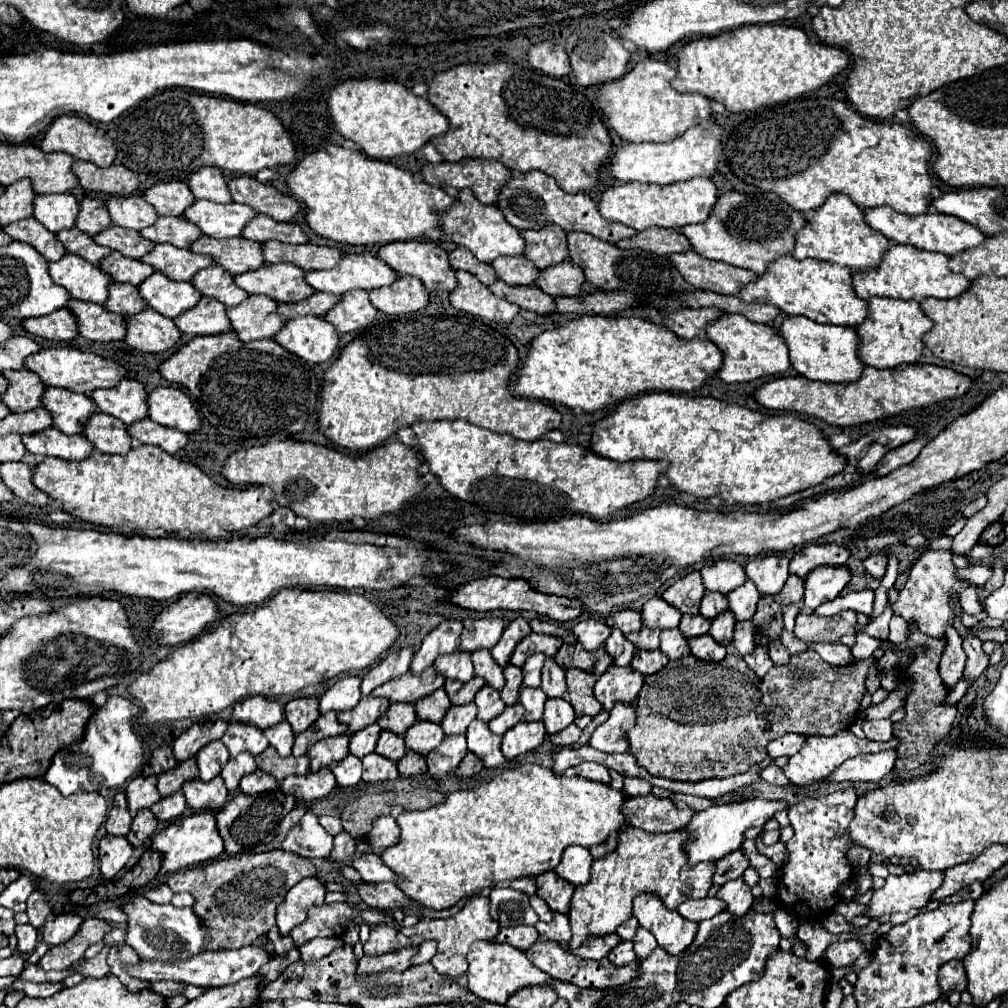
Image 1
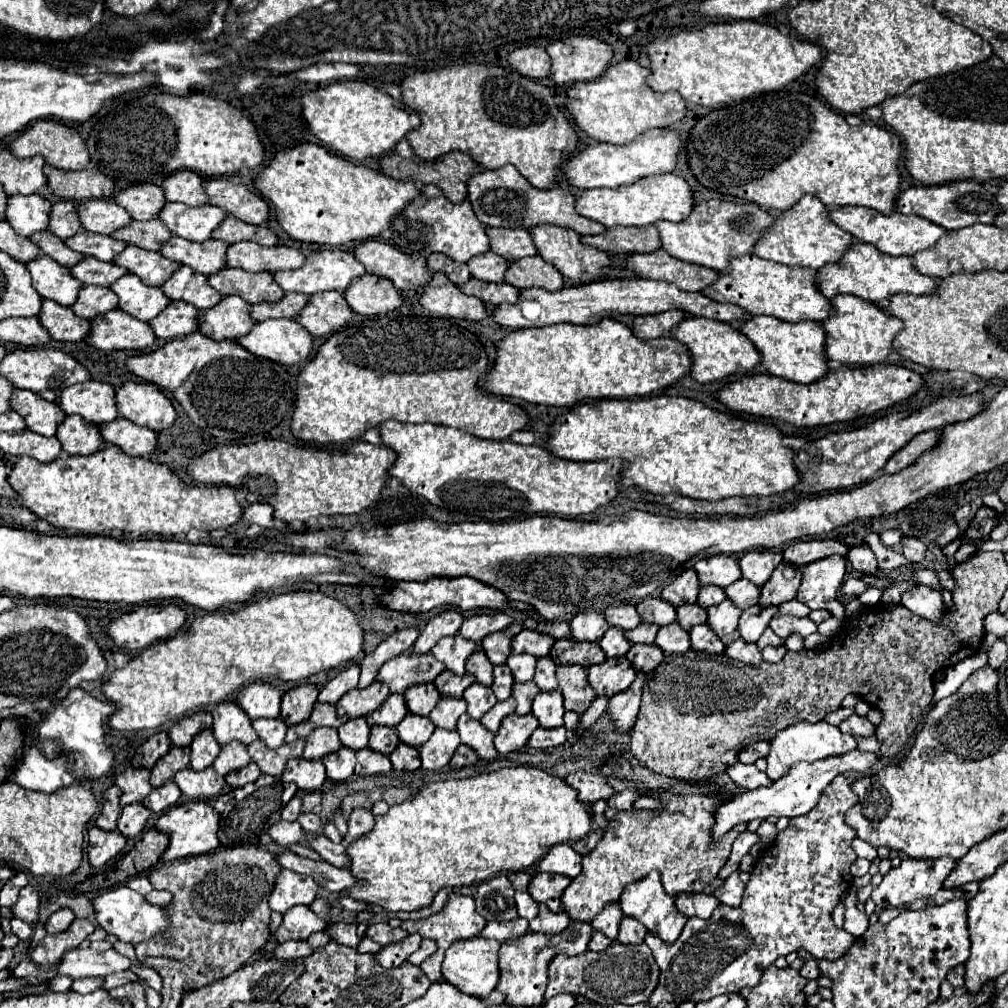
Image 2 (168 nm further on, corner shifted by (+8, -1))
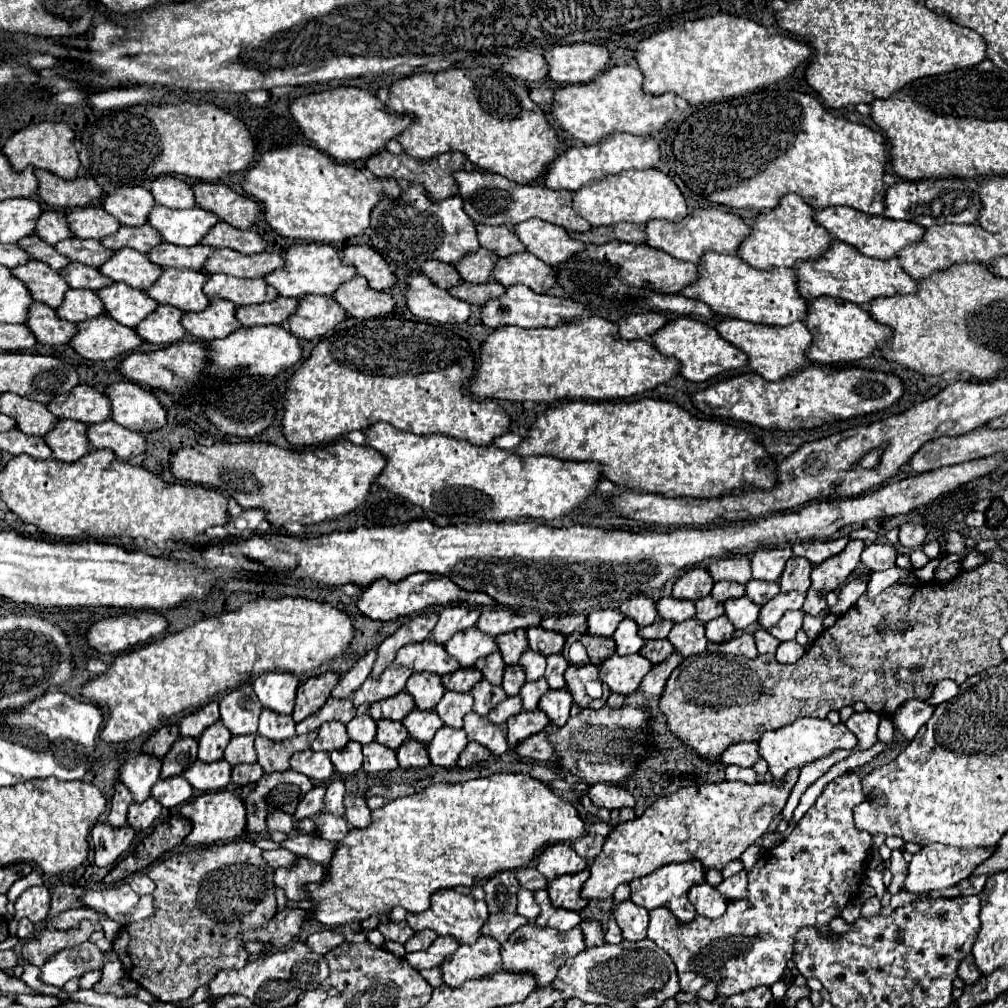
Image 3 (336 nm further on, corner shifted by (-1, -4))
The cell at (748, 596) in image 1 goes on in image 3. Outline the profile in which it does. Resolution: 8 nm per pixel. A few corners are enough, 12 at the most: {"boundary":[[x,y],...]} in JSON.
{"boundary":[[750,580],[746,596],[766,604],[780,592],[778,582]]}

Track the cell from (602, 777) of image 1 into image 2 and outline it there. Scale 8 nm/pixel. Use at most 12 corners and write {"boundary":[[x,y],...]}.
{"boundary":[[573,773],[567,785],[583,803],[607,801],[611,783],[593,773]]}

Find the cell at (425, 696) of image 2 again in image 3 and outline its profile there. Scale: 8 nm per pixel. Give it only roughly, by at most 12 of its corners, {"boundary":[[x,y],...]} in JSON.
{"boundary":[[412,674],[406,692],[418,710],[434,710],[444,696],[440,676]]}

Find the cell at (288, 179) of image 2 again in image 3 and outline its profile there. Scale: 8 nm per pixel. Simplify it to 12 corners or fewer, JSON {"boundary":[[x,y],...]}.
{"boundary":[[294,144],[242,182],[286,238],[364,234],[394,178]]}

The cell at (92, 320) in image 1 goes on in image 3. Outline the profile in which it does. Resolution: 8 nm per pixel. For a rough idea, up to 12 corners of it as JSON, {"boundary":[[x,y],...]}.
{"boundary":[[42,302],[30,306],[26,326],[40,344],[68,344],[74,322]]}

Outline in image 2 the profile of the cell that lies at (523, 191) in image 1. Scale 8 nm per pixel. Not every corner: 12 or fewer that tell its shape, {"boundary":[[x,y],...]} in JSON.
{"boundary":[[513,165],[469,177],[467,199],[487,227],[551,223],[605,231],[575,213],[563,187],[535,189]]}

